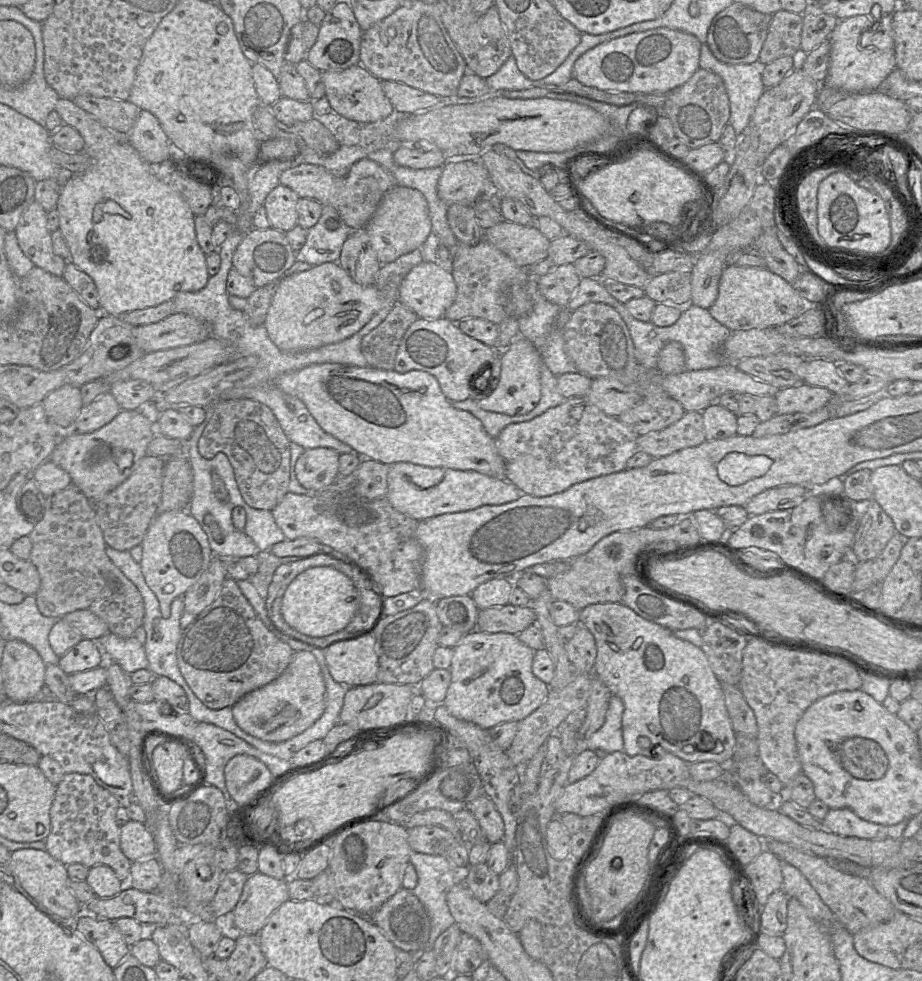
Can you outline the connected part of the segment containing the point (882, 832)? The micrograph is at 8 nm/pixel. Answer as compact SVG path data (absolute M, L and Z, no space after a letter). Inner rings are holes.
M849 808L830 809L821 822L824 829L840 836L868 840L887 838L887 826L866 821Z

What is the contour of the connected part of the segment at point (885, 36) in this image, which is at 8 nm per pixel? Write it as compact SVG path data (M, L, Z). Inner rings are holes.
M857 15L840 20L831 32L828 74L820 85L845 93L874 92L896 68L892 15L875 20L869 15Z

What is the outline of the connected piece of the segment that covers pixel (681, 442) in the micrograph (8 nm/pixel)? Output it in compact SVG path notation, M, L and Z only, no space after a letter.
M686 412L674 424L660 431L637 437L637 450L661 458L683 449L696 447L705 439L701 412Z

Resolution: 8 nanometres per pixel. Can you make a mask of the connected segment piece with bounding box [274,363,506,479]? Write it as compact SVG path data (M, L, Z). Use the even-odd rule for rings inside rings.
M323 363L281 374L274 380L274 384L281 391L299 398L318 425L326 433L350 446L353 453L361 457L361 461L372 459L386 465L409 462L426 467L476 471L505 479L506 464L497 450L495 439L474 415L454 408L443 394L437 379L428 372L412 370L398 373L394 369Z

